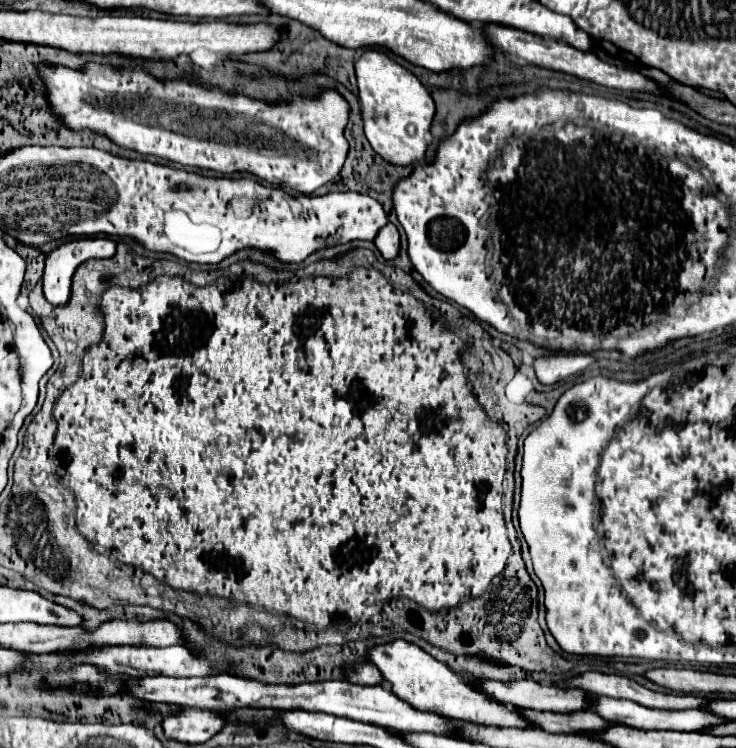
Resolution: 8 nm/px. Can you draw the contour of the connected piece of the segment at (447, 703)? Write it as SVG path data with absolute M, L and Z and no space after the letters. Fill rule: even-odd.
M396 639L392 643L374 645L368 649L366 657L380 669L384 679L392 685L392 693L400 695L400 699L408 699L408 703L412 703L414 707L420 707L424 711L440 711L440 715L448 719L460 719L478 725L520 727L520 729L528 727L528 723L512 707L486 697L482 691L466 683L452 669L430 657L424 649L420 649L414 643Z

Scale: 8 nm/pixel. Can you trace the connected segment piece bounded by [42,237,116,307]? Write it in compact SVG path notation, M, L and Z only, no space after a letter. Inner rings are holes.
M86 237L72 243L64 243L46 257L44 269L44 297L54 307L64 307L70 299L72 277L76 269L88 259L108 259L116 251L116 243L110 237Z

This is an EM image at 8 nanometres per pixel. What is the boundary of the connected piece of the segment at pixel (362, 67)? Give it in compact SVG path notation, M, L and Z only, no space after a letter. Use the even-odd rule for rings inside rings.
M366 49L362 53L356 63L356 79L364 133L372 149L394 165L414 165L420 161L426 153L424 135L428 133L434 117L434 101L420 79L380 49ZM408 131L414 131L414 137L410 137Z

